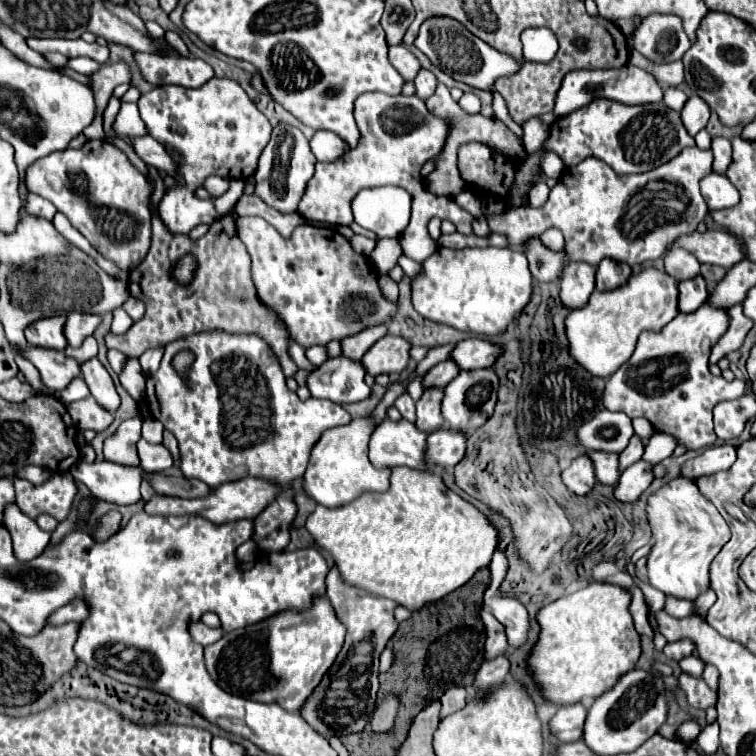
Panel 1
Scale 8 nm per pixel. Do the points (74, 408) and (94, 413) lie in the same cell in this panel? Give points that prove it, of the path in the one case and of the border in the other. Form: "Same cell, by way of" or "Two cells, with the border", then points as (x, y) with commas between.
Same cell, by way of (85, 408)

